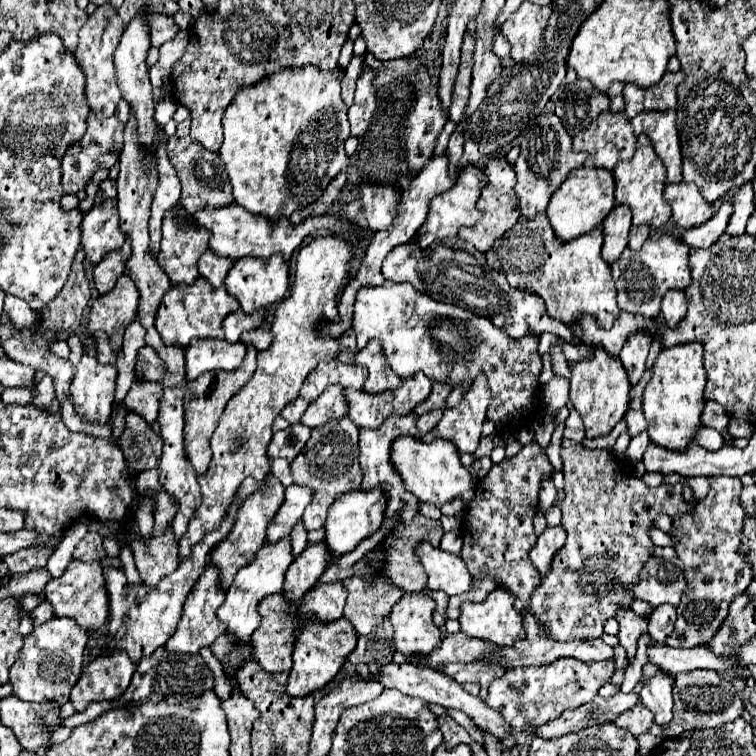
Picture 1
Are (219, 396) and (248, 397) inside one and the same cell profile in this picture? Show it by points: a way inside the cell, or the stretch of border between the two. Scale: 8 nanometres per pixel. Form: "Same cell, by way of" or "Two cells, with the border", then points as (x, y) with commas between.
Two cells, with the border (200, 474), (204, 474), (209, 469), (209, 464), (212, 460), (211, 436), (217, 429), (227, 404), (251, 380), (257, 369), (258, 351)

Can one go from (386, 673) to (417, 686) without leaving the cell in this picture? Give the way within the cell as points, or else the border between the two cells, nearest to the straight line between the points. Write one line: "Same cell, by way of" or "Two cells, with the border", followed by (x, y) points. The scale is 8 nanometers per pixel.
Same cell, by way of (413, 689)

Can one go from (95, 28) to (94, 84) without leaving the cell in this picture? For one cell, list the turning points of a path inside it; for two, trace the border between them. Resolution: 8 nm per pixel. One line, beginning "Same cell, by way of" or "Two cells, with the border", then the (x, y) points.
Same cell, by way of (99, 67), (96, 84)

